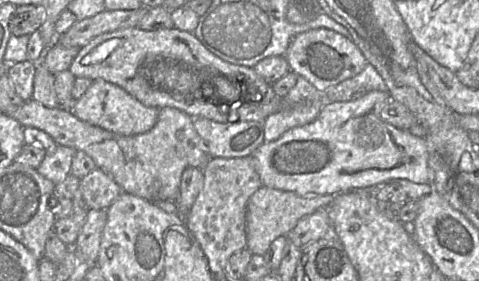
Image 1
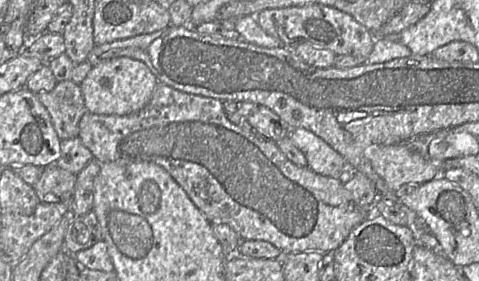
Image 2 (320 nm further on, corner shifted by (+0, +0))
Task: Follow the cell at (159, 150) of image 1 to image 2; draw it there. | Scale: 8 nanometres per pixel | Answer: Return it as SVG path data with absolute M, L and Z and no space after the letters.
M158 83L149 103L138 112L129 115L99 115L86 112L79 122L78 138L100 163L132 163L151 162L164 168L173 179L184 189L196 207L211 223L225 223L229 225L242 240L264 240L280 249L283 253L298 253L304 251L320 251L322 253L335 251L345 241L353 228L361 222L371 219L375 212L372 207L360 207L351 199L349 193L338 178L331 178L313 172L308 166L300 167L289 161L281 152L278 144L250 133L229 121L223 109L223 102L209 97L188 94L178 91L168 85Z

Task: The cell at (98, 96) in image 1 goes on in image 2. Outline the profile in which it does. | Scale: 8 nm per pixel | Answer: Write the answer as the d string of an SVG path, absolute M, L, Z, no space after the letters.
M116 57L92 67L80 88L86 109L99 115L129 115L144 108L150 101L158 81L141 61L130 57Z

